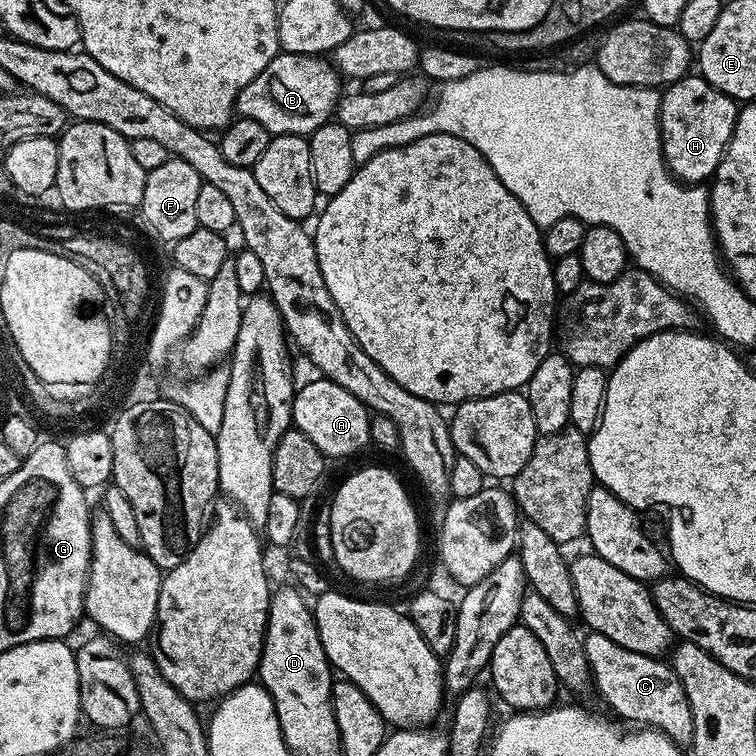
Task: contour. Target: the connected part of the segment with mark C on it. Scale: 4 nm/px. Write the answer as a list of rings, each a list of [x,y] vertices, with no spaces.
[[[589,631],[584,636],[583,642],[586,658],[592,667],[591,683],[594,688],[596,684],[601,698],[617,712],[615,715],[621,721],[637,720],[637,725],[655,728],[656,731],[670,737],[675,744],[691,745],[692,715],[686,690],[663,659],[626,650],[625,647],[618,646],[610,638],[606,638],[605,634],[594,631]]]

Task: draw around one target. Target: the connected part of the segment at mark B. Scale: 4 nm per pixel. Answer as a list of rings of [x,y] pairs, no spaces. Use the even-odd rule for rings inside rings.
[[[281,52],[280,55],[272,59],[270,66],[266,66],[266,70],[262,70],[262,74],[258,74],[258,78],[254,78],[254,82],[250,82],[250,86],[241,90],[236,99],[236,112],[240,116],[254,118],[254,122],[266,126],[266,130],[273,136],[307,138],[314,130],[318,130],[318,126],[329,123],[342,95],[340,83],[342,83],[342,77],[331,59],[324,56],[299,56]]]

